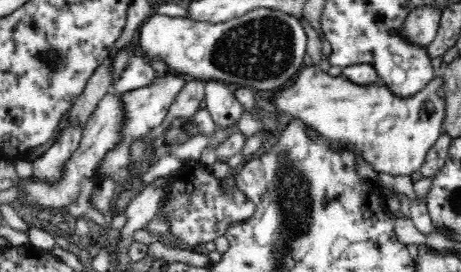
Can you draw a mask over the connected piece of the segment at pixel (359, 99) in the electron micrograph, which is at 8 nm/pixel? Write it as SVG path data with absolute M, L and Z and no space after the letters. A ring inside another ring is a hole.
M312 64L303 67L297 73L293 84L276 90L270 101L281 114L289 114L293 119L299 119L319 133L327 143L345 144L359 152L371 165L377 174L392 176L409 176L425 162L429 148L441 136L441 122L445 116L445 99L441 90L442 79L431 81L425 89L408 99L396 97L382 83L369 86L359 86L343 76L330 76L319 66Z

